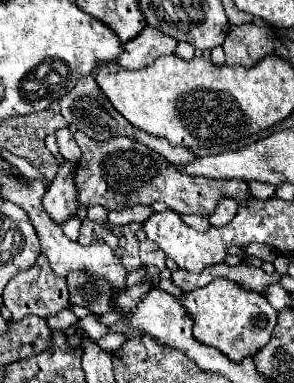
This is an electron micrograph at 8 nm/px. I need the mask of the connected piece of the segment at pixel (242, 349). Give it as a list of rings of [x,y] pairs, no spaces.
[[[213,279],[209,285],[187,293],[183,297],[183,305],[195,319],[195,339],[219,349],[233,361],[241,361],[243,357],[265,347],[271,339],[277,319],[277,311],[269,305],[263,293],[247,291],[245,287],[239,287],[239,283],[231,283],[227,279]]]

